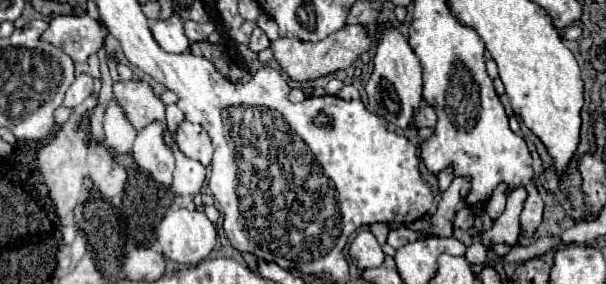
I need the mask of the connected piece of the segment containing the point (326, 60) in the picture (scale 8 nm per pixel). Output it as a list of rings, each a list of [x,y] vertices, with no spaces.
[[[354,24],[354,26],[344,26],[342,30],[330,34],[326,40],[320,40],[320,42],[302,42],[302,40],[278,38],[270,44],[270,50],[274,54],[274,60],[278,62],[278,66],[282,68],[282,72],[288,78],[292,78],[296,82],[308,82],[308,80],[316,80],[320,76],[328,76],[332,72],[350,68],[362,52],[370,50],[372,44],[374,44],[374,40],[368,38],[366,28]]]

